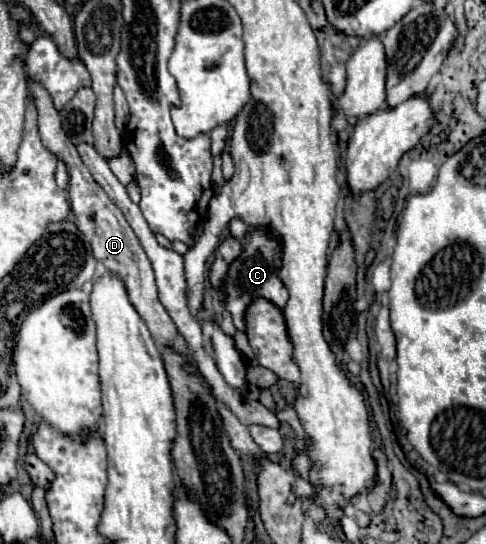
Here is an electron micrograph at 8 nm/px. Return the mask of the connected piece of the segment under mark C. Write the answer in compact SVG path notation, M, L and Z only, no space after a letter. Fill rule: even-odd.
M258 225L258 227L250 227L250 231L244 235L242 247L244 249L242 249L240 257L236 257L228 265L226 277L222 279L222 291L226 295L224 309L232 315L232 323L236 327L236 331L240 331L240 333L246 331L246 325L244 325L246 307L250 307L250 303L256 297L268 299L280 311L284 311L284 307L288 303L288 289L278 275L282 269L282 241L278 237L274 237L266 227Z

